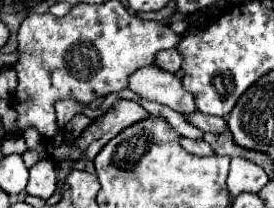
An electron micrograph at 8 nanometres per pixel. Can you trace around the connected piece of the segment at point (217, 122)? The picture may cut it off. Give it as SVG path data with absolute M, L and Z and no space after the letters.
M195 111L193 115L187 117L195 127L199 127L201 131L211 131L211 133L223 133L229 131L225 125L223 117L213 117L213 115L203 115L201 111Z

